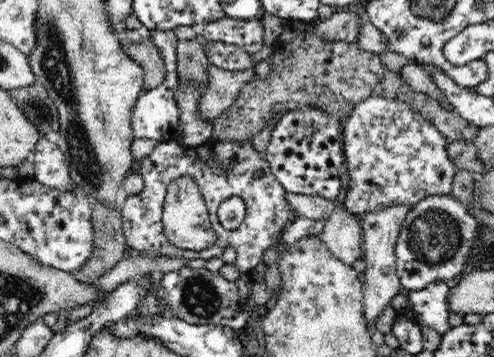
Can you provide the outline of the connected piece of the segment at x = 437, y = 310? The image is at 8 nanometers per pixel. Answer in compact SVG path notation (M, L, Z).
M433 281L423 290L406 292L406 296L421 326L428 325L442 334L452 328L449 325L449 308L447 308L450 288L446 282Z

